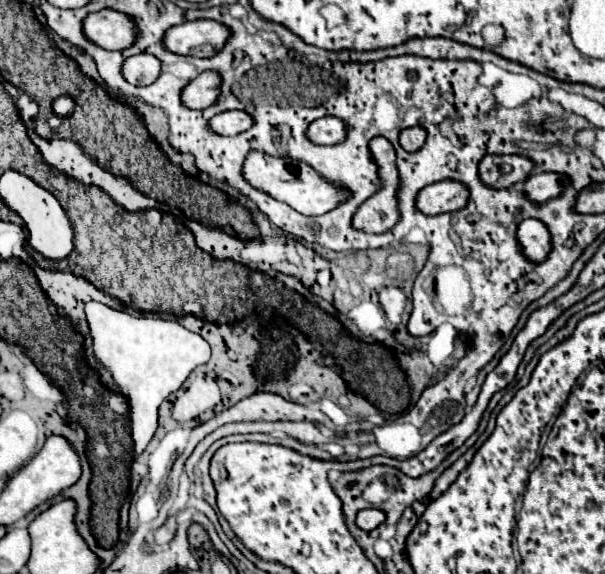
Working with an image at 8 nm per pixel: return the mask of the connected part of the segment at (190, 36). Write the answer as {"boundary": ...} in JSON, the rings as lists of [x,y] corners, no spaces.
{"boundary":[[[193,20],[169,28],[165,32],[165,48],[173,54],[211,58],[223,48],[229,38],[229,30],[215,20]]]}

